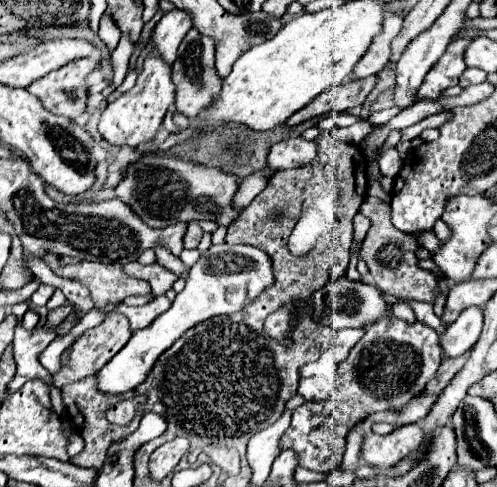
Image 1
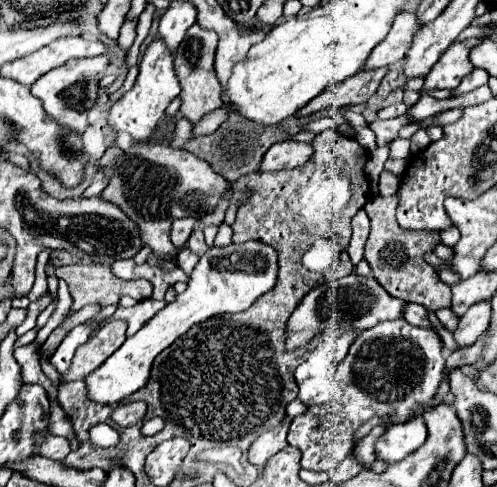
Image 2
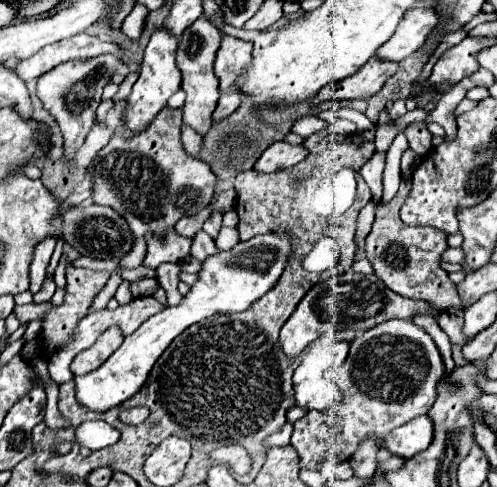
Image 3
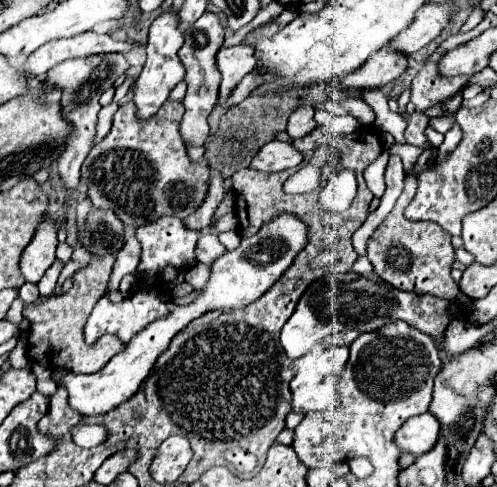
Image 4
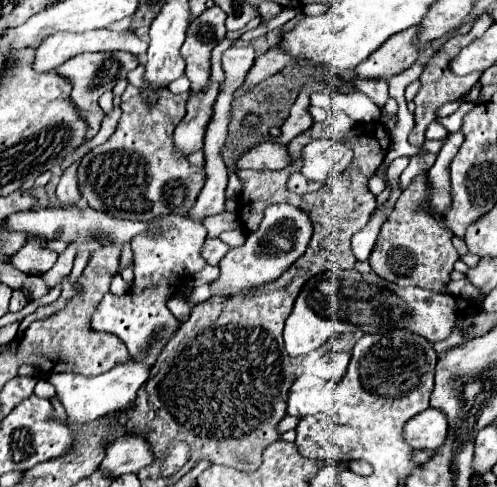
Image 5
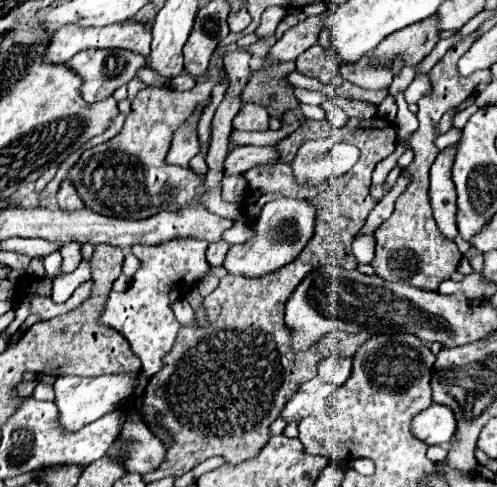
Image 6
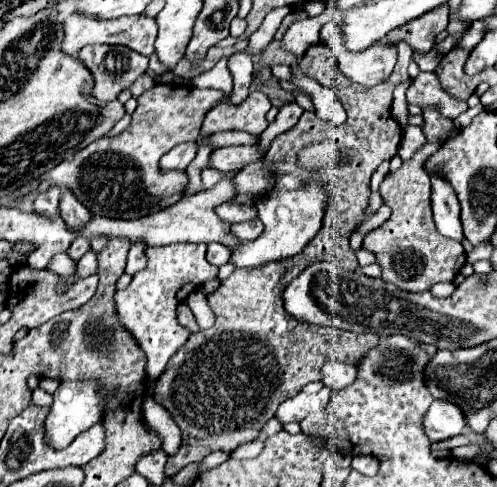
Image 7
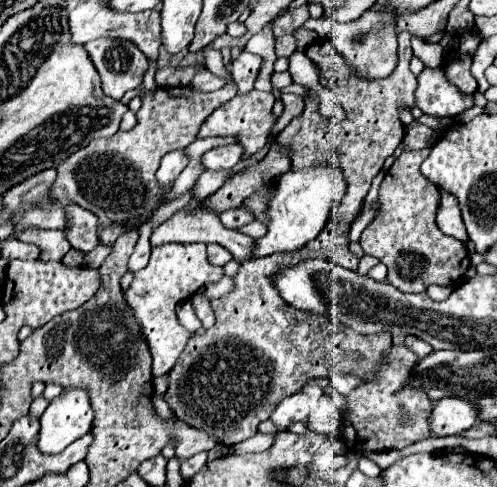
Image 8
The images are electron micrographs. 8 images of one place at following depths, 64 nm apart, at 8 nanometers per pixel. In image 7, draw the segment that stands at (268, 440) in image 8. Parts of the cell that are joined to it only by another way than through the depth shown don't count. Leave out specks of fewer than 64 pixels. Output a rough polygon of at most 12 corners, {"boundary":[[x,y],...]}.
{"boundary":[[264,440],[241,445],[230,455],[236,459],[256,457]]}

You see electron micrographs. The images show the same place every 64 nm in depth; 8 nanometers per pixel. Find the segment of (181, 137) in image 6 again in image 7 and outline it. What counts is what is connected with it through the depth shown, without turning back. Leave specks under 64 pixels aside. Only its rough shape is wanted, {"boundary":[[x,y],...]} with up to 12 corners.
{"boundary":[[196,142],[178,144],[160,160],[162,172],[186,170],[196,156]]}

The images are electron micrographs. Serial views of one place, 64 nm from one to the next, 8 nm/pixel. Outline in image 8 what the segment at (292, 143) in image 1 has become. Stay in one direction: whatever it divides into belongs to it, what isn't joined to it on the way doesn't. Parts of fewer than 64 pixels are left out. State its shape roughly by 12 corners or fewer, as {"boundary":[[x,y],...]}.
{"boundary":[[240,144],[202,154],[208,170],[230,170],[240,160]]}

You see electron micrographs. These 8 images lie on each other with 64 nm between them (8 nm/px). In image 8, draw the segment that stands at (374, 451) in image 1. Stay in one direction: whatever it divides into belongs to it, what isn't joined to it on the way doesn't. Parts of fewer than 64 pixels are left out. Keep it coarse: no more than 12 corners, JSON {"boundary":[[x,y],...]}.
{"boundary":[[448,396],[436,402],[430,430],[452,436],[480,420],[476,404]]}

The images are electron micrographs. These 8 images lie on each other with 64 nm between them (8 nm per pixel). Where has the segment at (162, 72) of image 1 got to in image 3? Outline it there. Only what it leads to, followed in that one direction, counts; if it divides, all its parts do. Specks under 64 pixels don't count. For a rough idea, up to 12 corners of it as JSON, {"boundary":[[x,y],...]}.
{"boundary":[[160,26],[126,98],[126,124],[148,126],[180,88],[180,40]]}

